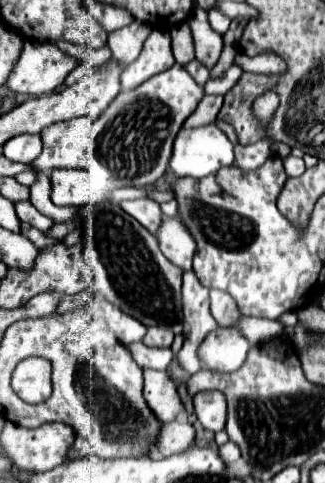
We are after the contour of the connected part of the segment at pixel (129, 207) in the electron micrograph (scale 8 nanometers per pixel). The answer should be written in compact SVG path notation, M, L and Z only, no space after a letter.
M137 198L137 200L123 200L119 204L129 216L133 216L137 222L141 222L151 234L157 232L163 212L159 204L153 198Z

